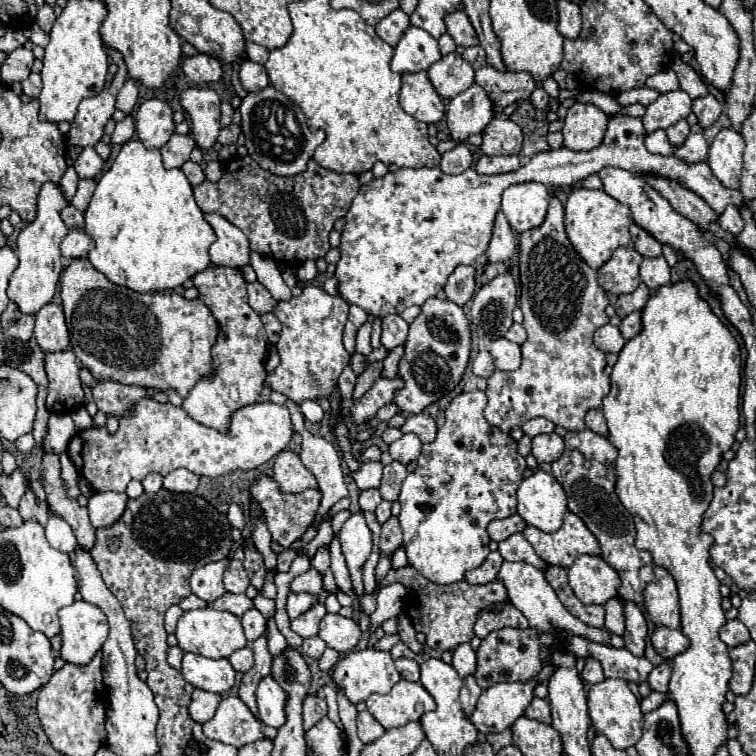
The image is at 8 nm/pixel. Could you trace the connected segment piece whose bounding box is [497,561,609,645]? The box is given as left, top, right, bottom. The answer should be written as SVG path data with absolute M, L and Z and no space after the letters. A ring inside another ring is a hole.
M503 561L501 569L499 569L499 575L497 579L505 585L507 593L509 593L509 601L529 619L529 627L537 629L539 633L573 633L573 635L579 635L579 637L585 637L589 641L597 641L597 643L603 643L603 645L609 645L609 631L607 629L597 629L597 627L587 627L585 623L577 621L577 617L573 617L565 607L563 603L559 601L559 597L555 595L553 587L547 583L545 579L545 573L535 569L533 565L525 563L525 561L517 561L517 563L511 563L511 561Z

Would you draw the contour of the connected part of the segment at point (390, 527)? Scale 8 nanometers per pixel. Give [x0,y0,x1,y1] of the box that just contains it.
[379,517,401,555]

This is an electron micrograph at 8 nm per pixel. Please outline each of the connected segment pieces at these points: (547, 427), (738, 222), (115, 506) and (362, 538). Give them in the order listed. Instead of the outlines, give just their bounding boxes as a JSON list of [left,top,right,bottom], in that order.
[[523,419,555,437],[719,205,743,235],[89,491,127,529],[339,513,371,597]]

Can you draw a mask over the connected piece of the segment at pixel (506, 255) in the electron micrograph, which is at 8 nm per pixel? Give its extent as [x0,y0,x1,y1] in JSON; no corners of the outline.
[487,211,517,263]

